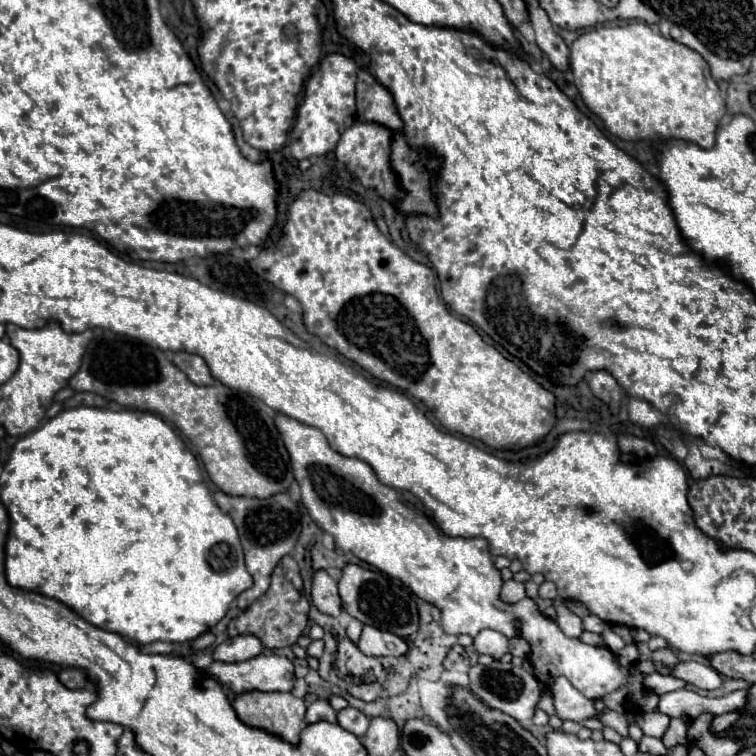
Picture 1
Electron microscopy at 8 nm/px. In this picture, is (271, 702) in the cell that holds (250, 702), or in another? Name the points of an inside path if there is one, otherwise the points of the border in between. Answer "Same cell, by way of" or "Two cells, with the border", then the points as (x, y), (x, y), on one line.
Same cell, by way of (259, 710)

